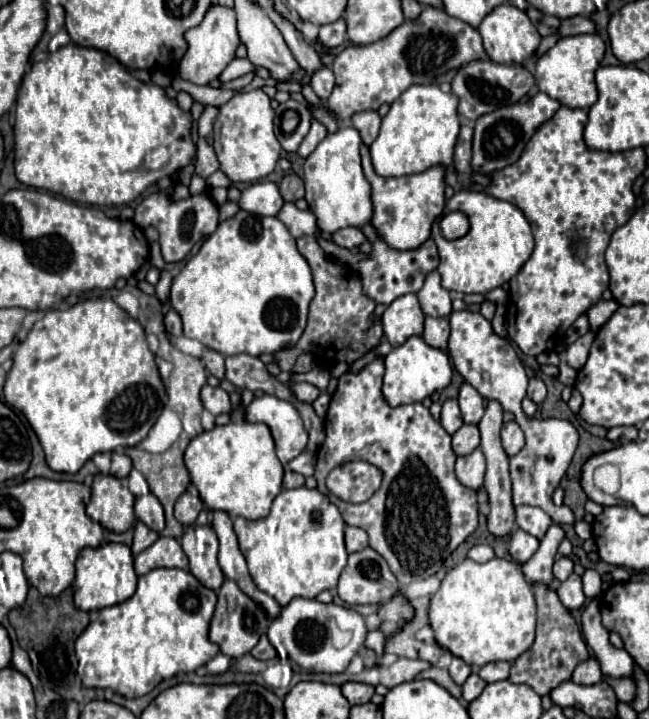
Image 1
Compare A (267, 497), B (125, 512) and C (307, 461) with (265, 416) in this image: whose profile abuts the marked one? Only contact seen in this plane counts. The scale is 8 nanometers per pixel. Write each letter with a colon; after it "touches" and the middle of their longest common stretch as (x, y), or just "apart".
A: touches (271, 435)
B: apart
C: touches (294, 457)

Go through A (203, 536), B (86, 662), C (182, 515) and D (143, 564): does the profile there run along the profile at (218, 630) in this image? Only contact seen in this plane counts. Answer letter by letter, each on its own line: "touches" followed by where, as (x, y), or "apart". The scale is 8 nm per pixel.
A: touches (221, 584)
B: touches (210, 623)
C: apart
D: apart

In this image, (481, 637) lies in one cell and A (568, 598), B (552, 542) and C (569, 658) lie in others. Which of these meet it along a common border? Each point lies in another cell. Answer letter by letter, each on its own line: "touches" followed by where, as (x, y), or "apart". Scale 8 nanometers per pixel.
A: apart
B: touches (524, 575)
C: touches (535, 624)

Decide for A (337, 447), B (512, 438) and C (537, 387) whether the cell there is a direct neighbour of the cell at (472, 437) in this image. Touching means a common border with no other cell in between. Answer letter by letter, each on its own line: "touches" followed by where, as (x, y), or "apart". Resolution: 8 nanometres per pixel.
A: touches (452, 448)
B: apart
C: apart

